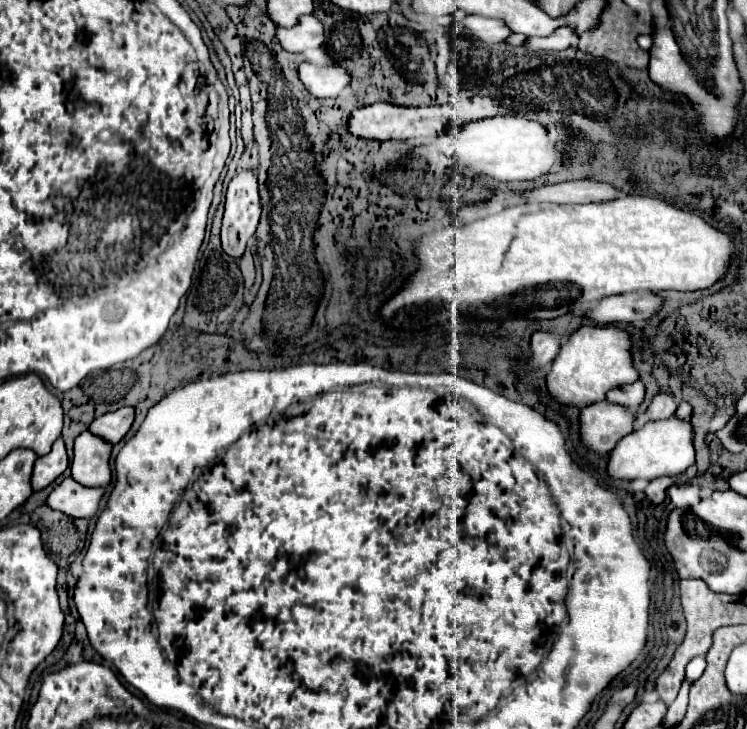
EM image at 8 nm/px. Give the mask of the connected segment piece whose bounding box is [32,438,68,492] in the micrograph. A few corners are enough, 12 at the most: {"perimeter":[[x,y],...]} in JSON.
{"perimeter":[[62,438],[52,452],[38,458],[32,472],[32,490],[50,486],[68,468]]}

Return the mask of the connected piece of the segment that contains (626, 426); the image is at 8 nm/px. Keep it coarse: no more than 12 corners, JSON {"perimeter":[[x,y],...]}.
{"perimeter":[[610,402],[580,412],[580,440],[608,454],[634,414]]}

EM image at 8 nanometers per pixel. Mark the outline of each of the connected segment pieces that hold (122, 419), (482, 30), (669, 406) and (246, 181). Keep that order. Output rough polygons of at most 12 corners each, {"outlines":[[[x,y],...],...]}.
{"outlines":[[[130,408],[96,418],[88,430],[118,444],[130,430]],[[466,16],[462,26],[476,40],[504,42],[510,30],[504,22]],[[658,394],[648,406],[650,420],[666,420],[678,404],[672,396]],[[256,172],[232,178],[222,250],[242,260],[260,218]]]}

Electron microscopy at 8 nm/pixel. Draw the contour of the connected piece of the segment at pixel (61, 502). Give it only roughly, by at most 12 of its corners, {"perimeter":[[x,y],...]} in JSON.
{"perimeter":[[68,476],[46,506],[70,518],[90,520],[104,488],[86,488]]}

